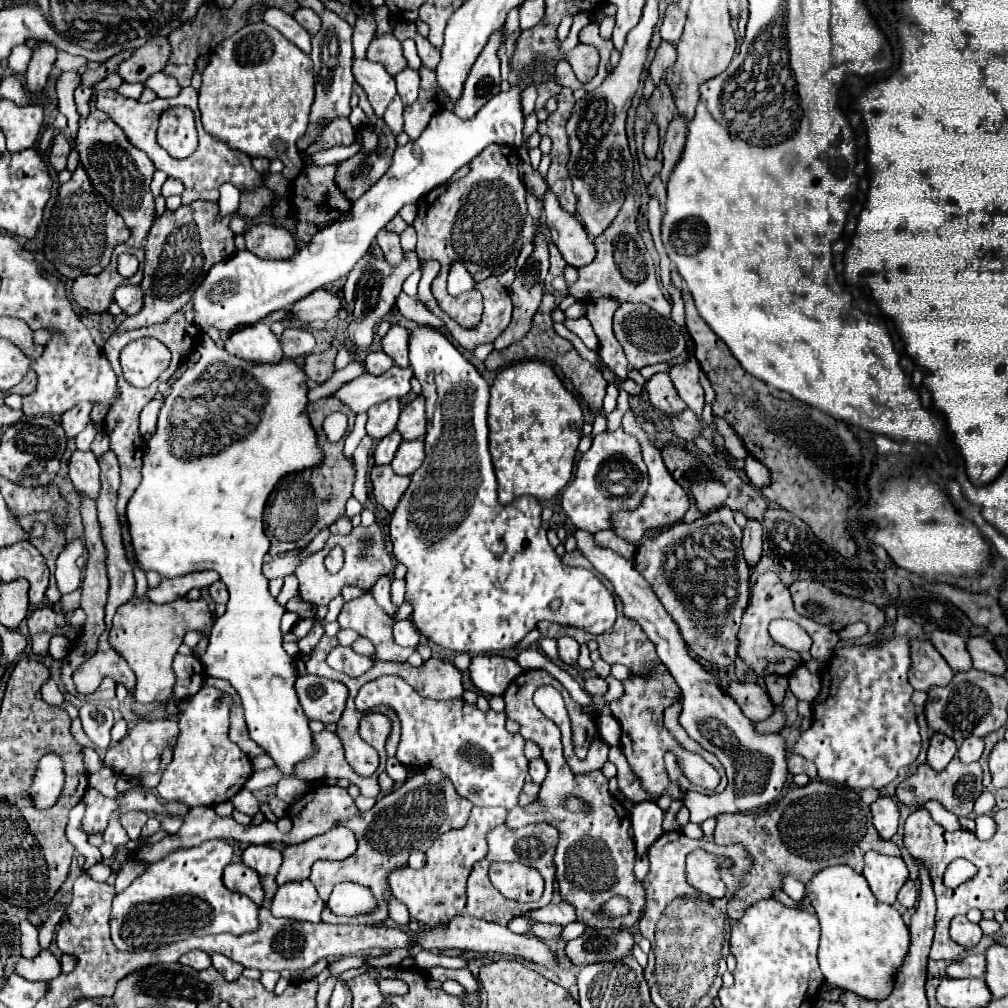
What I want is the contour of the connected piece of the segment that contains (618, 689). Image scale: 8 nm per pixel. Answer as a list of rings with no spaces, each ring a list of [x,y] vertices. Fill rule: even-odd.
[[[608,676],[606,682],[610,684],[610,688],[608,688],[608,692],[606,692],[604,698],[606,698],[606,700],[618,700],[618,698],[622,696],[622,692],[624,692],[624,690],[622,690],[622,682],[616,680],[616,678],[612,678],[612,676]]]

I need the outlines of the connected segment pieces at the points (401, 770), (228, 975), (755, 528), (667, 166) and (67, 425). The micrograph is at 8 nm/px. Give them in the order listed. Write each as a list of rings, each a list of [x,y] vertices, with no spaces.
[[[388,758],[386,762],[386,772],[394,782],[404,782],[406,780],[406,766],[400,764],[396,758]]]
[[[212,954],[212,966],[214,966],[226,980],[230,980],[230,982],[236,980],[236,978],[240,978],[240,974],[242,974],[242,970],[244,970],[242,964],[230,960],[230,958],[224,956],[224,954]]]
[[[748,518],[744,526],[744,538],[742,538],[742,548],[744,556],[748,560],[748,566],[752,568],[762,554],[762,524],[754,518]]]
[[[676,114],[668,126],[666,140],[662,144],[662,154],[664,154],[664,166],[660,172],[662,182],[668,182],[668,176],[674,170],[674,164],[678,164],[678,156],[682,154],[684,140],[686,140],[686,120]]]
[[[80,402],[74,408],[70,408],[66,414],[62,414],[62,428],[66,432],[66,438],[76,438],[84,426],[90,422],[90,410],[94,404],[90,402]]]

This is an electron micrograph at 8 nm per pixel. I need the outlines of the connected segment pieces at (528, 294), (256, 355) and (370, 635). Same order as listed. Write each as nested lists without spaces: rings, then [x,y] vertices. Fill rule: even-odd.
[[[536,228],[536,250],[532,252],[532,256],[526,260],[526,264],[520,268],[516,280],[512,282],[512,286],[508,288],[510,292],[510,298],[514,302],[514,314],[512,314],[512,322],[508,324],[506,332],[502,332],[502,336],[498,336],[498,340],[494,340],[494,348],[496,350],[502,350],[514,342],[518,342],[522,336],[526,336],[526,332],[530,330],[530,324],[532,324],[532,316],[536,314],[540,302],[542,302],[542,294],[544,294],[544,278],[548,274],[548,248],[546,248],[546,240],[544,240],[544,234],[540,228]]]
[[[256,322],[242,330],[236,330],[226,340],[226,350],[238,358],[252,362],[280,362],[282,348],[266,322]]]
[[[364,592],[360,598],[344,602],[342,612],[338,616],[338,624],[342,628],[352,628],[360,636],[372,640],[376,646],[376,658],[406,662],[406,658],[414,652],[414,648],[402,648],[392,640],[392,624],[394,620],[376,604],[372,592]]]

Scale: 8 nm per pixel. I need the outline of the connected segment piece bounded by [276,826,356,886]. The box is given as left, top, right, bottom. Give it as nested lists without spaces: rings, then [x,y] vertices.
[[[336,826],[330,832],[316,836],[304,844],[286,846],[282,850],[284,862],[276,876],[276,884],[282,886],[286,882],[296,882],[310,876],[310,868],[316,860],[344,860],[356,850],[354,834],[344,828]]]

